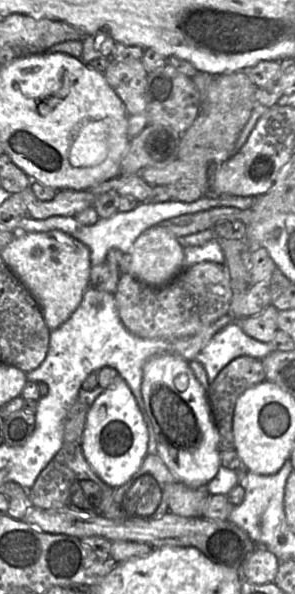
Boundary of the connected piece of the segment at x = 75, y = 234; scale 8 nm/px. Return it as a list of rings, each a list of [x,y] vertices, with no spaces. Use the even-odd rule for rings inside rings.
[[[204,196],[190,203],[177,200],[169,200],[161,203],[141,203],[131,211],[118,211],[110,218],[100,218],[94,225],[83,225],[75,217],[52,216],[46,219],[30,217],[20,222],[17,231],[20,233],[47,232],[52,230],[62,231],[88,247],[91,265],[93,266],[106,262],[106,256],[110,249],[117,248],[124,254],[130,253],[133,243],[140,234],[150,227],[159,225],[169,219],[218,207],[236,207],[241,210],[250,209],[253,202],[254,197],[250,196],[224,196],[218,198]]]

